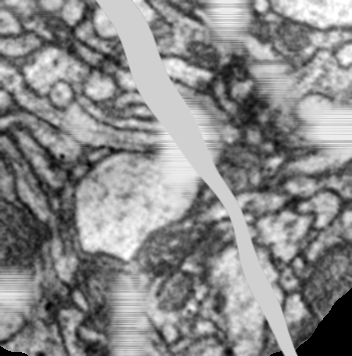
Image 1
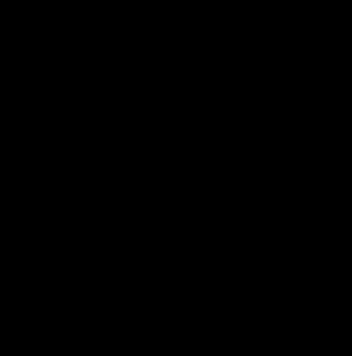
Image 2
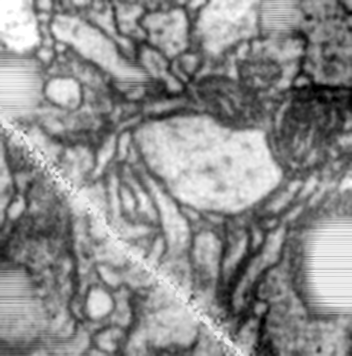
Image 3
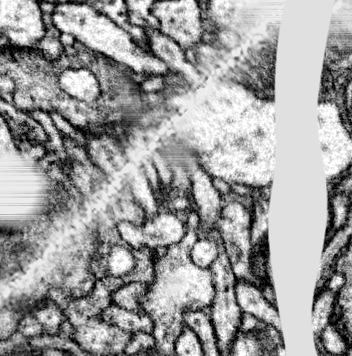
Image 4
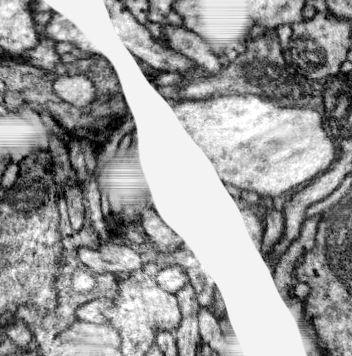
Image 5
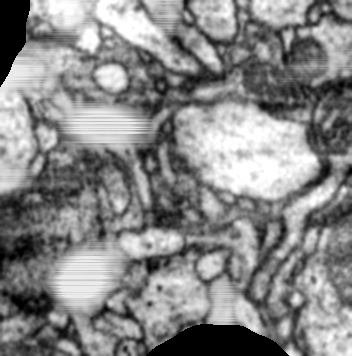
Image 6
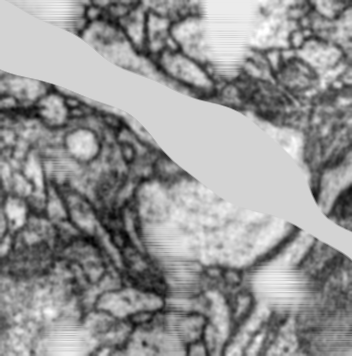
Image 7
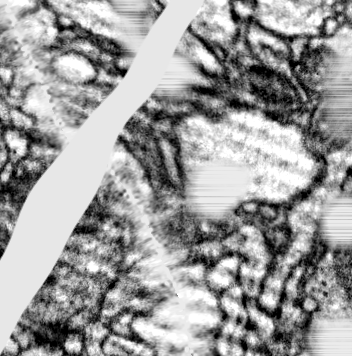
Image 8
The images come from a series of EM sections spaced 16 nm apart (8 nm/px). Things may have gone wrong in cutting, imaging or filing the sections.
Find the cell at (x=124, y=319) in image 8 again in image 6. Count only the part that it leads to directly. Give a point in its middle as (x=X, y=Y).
(x=115, y=302)

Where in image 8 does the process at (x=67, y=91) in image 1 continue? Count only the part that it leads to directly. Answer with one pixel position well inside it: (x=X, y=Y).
(x=225, y=274)

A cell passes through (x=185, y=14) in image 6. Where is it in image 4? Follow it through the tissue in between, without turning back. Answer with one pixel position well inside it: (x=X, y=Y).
(x=139, y=4)

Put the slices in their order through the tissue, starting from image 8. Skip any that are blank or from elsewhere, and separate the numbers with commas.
8, 7, 6, 5, 4, 3, 1

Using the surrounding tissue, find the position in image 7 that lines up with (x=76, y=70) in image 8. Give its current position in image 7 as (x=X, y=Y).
(x=84, y=146)

